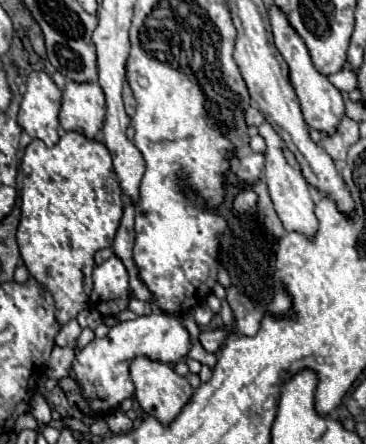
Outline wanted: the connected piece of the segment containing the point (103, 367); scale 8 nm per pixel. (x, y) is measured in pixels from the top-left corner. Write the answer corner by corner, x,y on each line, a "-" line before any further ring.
155,311
151,315
137,317
133,321
125,321
111,327
109,335
103,339
93,339
75,357
73,375
79,381
85,399
89,399
91,409
99,415
107,415
109,411
117,409
117,405
123,399
133,397
135,393
135,387
129,375
129,363
135,355
147,355
149,359
155,359
155,361
161,359
163,363
177,363
189,351
191,351
191,335
181,325
181,321
163,311

